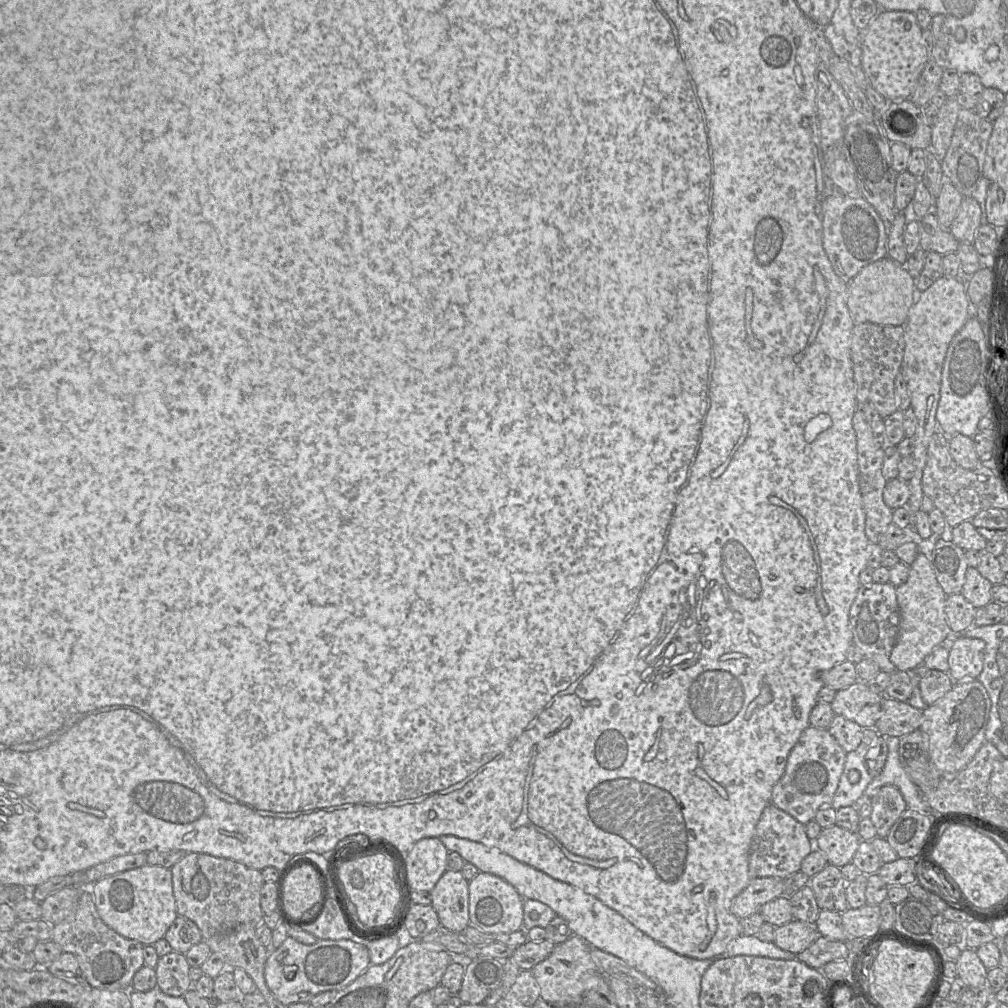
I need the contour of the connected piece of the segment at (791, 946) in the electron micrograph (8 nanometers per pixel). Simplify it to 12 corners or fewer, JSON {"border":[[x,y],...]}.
{"border":[[792,920],[774,944],[798,954],[820,936],[815,923]]}

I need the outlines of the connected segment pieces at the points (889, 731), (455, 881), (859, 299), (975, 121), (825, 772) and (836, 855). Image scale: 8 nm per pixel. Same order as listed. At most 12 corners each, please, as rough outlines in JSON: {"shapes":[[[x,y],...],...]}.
{"shapes":[[[884,698],[875,729],[902,737],[920,728],[923,710]],[[447,870],[430,893],[441,926],[470,924],[469,881]],[[889,257],[847,281],[855,323],[899,326],[918,293]],[[962,108],[943,177],[969,197],[983,178],[993,121]],[[807,727],[771,804],[803,825],[831,806],[847,753]],[[839,826],[814,841],[829,865],[852,862],[861,839]]]}

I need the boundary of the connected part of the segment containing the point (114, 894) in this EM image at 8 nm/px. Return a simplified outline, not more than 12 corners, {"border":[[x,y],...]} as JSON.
{"border":[[146,863],[91,890],[108,927],[144,946],[178,916],[170,868]]}

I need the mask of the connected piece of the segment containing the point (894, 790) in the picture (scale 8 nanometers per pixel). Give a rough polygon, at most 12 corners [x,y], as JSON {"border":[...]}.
{"border":[[881,787],[869,816],[886,838],[907,809],[897,787]]}

